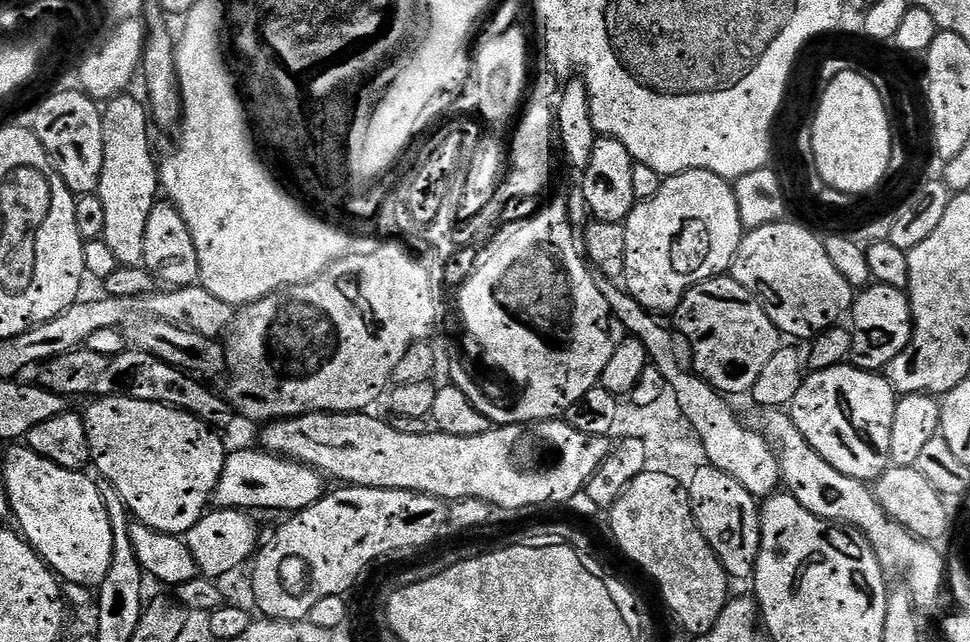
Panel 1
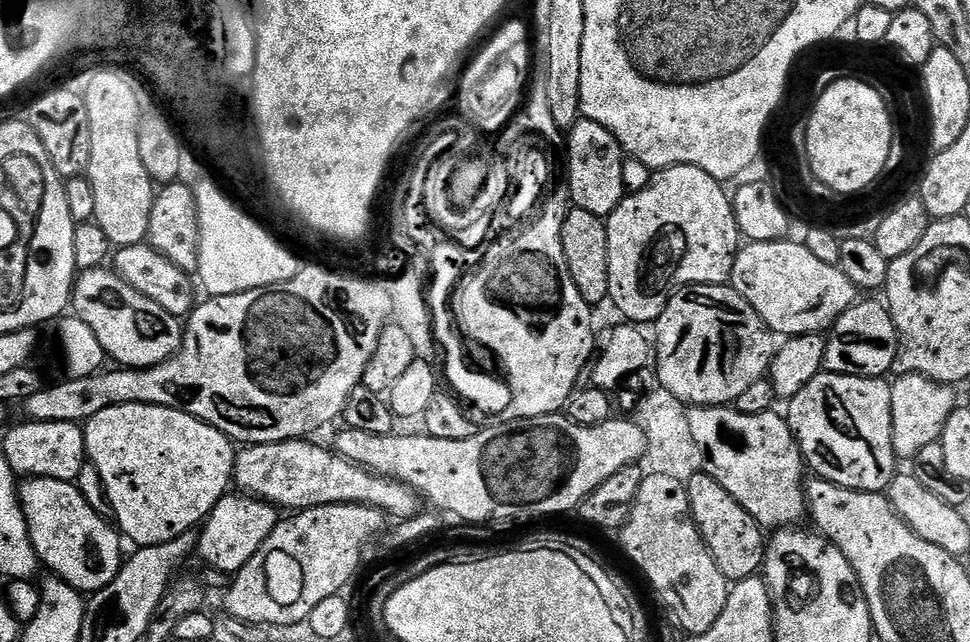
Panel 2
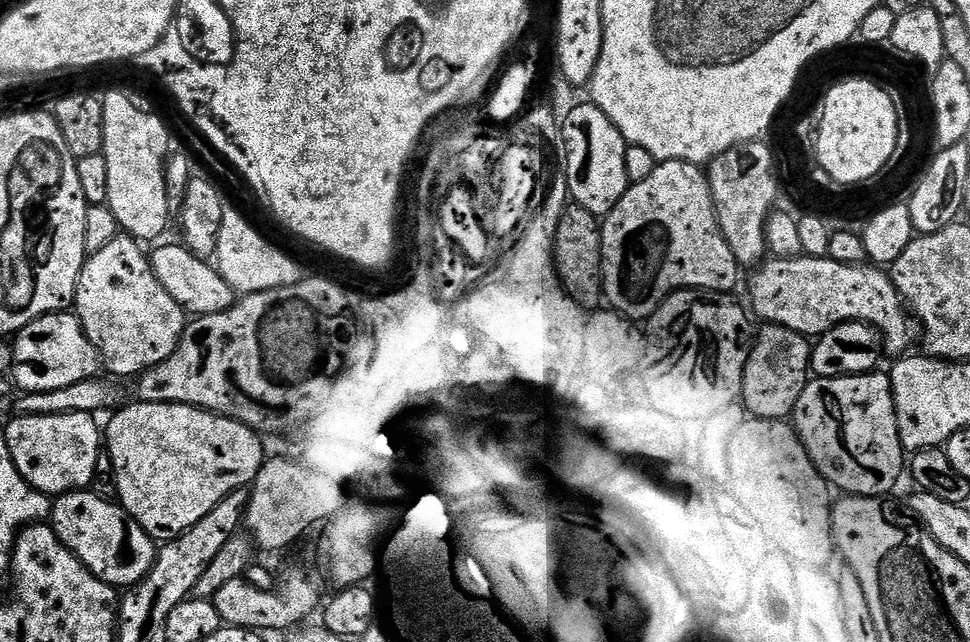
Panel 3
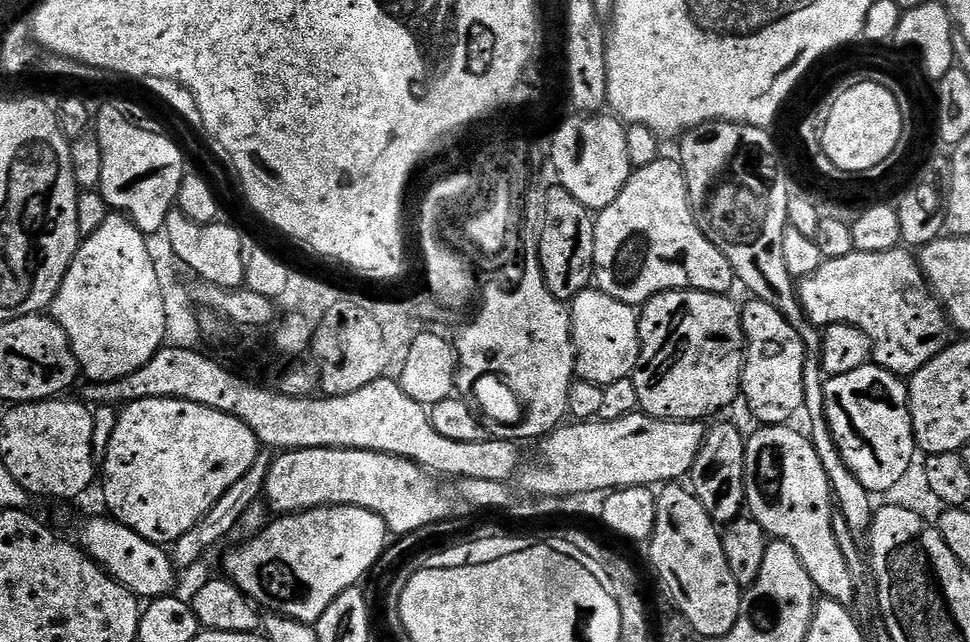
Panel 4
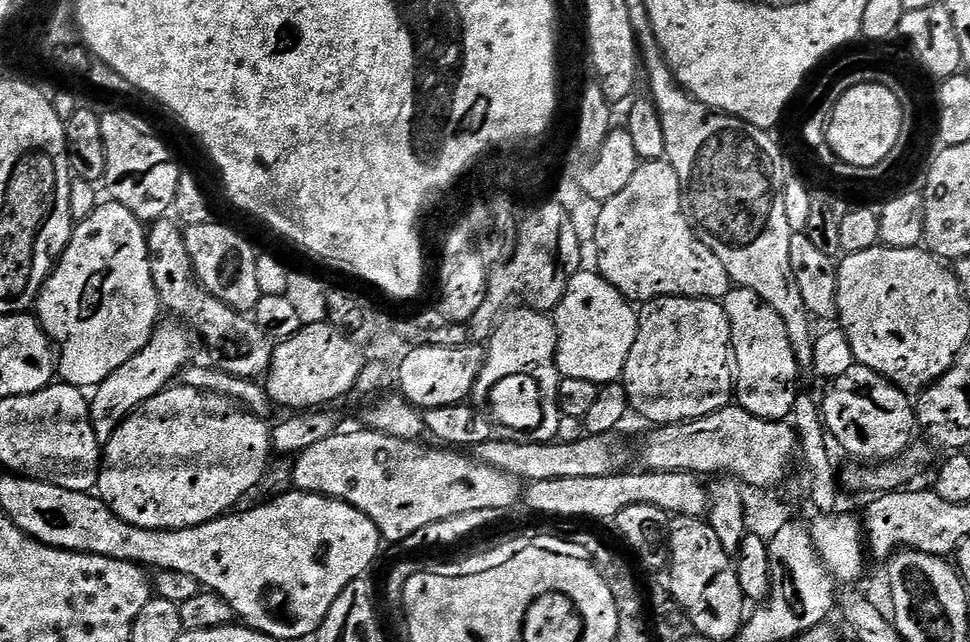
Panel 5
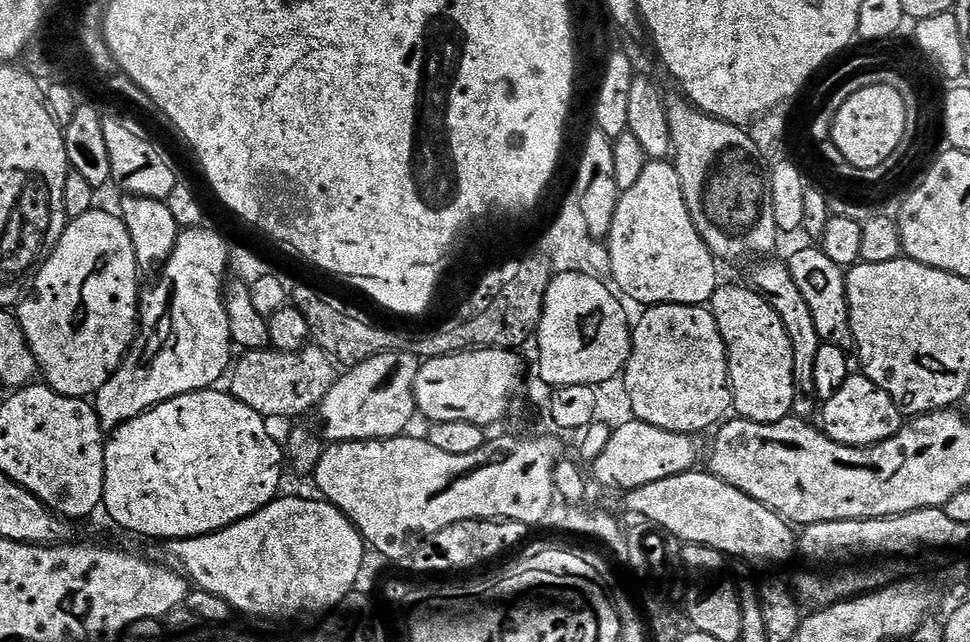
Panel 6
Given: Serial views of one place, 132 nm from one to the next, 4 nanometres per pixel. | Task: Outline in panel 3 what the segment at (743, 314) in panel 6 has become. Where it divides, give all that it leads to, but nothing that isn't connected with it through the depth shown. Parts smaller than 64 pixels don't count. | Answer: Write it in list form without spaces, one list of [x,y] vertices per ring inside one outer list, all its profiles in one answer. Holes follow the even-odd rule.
[[[772,322],[760,332],[760,337],[755,337],[754,343],[750,348],[748,365],[744,371],[744,391],[742,393],[743,401],[748,405],[748,409],[753,417],[766,417],[777,420],[779,418],[788,418],[796,411],[798,398],[804,392],[810,379],[810,365],[812,363],[813,345],[809,337],[800,332],[795,332],[790,328],[784,328],[783,325]]]

